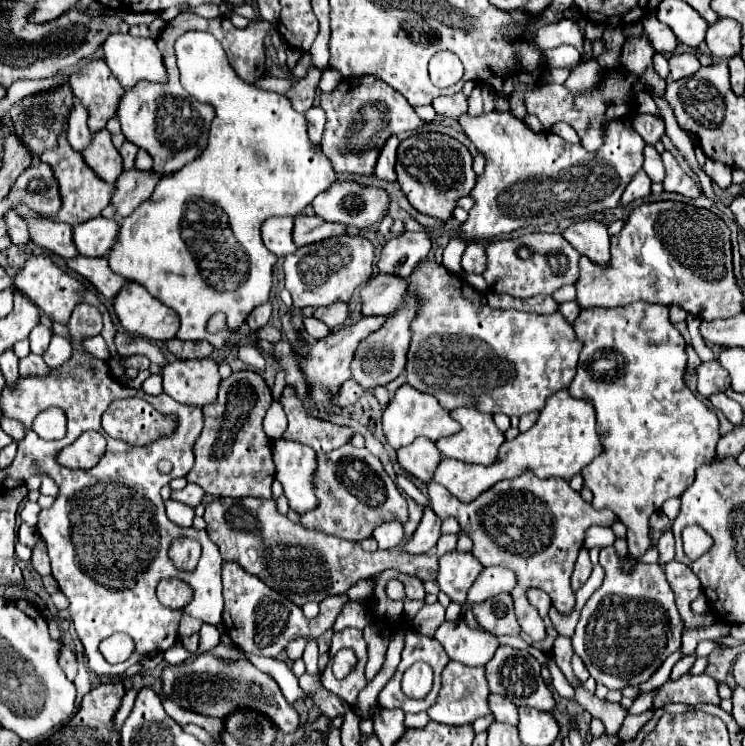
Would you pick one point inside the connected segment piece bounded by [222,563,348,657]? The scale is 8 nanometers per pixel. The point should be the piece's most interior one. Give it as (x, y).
(259, 620)

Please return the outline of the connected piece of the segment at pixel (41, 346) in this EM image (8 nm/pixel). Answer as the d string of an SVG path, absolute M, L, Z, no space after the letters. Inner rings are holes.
M36 325L30 333L30 347L32 347L32 353L36 355L42 355L48 345L50 345L50 337L52 337L52 329L48 325Z

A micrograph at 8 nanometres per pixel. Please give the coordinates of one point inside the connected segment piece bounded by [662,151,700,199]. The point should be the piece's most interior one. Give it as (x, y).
(676, 181)

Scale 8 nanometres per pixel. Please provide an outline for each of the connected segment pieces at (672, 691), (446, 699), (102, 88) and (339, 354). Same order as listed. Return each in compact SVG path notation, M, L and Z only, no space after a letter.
M684 673L676 681L666 681L654 695L652 709L660 709L666 703L684 703L684 705L698 705L698 703L712 703L720 705L718 697L718 683L712 675L700 673Z
M450 661L448 669L444 669L444 673L442 673L440 695L438 695L436 703L428 709L428 715L436 723L444 723L444 725L468 725L468 723L474 723L478 717L490 715L488 695L490 695L490 689L486 685L484 667L468 667L468 665Z
M102 59L88 63L80 73L72 75L70 87L88 109L88 127L92 133L104 129L106 121L116 117L124 89L118 85L118 79L110 73Z
M388 315L362 317L354 325L348 325L348 327L332 331L328 337L320 339L316 345L304 343L306 359L302 359L302 371L306 373L306 377L308 377L310 385L312 385L312 399L316 403L330 403L330 401L322 401L322 387L326 387L326 389L338 389L346 379L352 377L350 364L352 357L354 357L354 349L360 345L360 341L364 341L364 337L368 337L370 333L374 333L376 329L380 329L384 325L386 317Z

